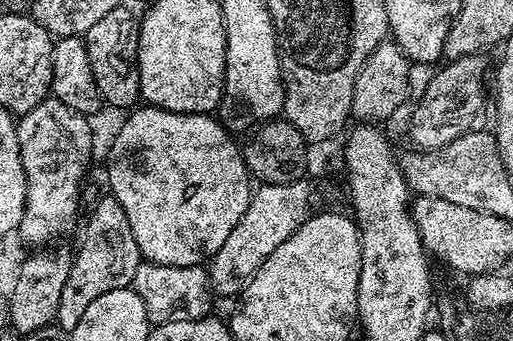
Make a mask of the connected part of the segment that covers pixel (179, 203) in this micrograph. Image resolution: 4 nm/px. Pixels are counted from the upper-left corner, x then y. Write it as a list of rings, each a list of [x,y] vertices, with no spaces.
[[[143,105],[128,115],[131,116],[120,125],[111,143],[107,179],[111,182],[110,194],[121,201],[121,209],[125,209],[125,217],[129,217],[129,229],[133,229],[133,237],[137,237],[140,256],[148,263],[165,266],[206,264],[217,249],[225,245],[229,233],[233,233],[237,221],[245,217],[245,209],[249,209],[253,176],[243,160],[240,144],[235,144],[228,128],[210,114],[182,115]]]

